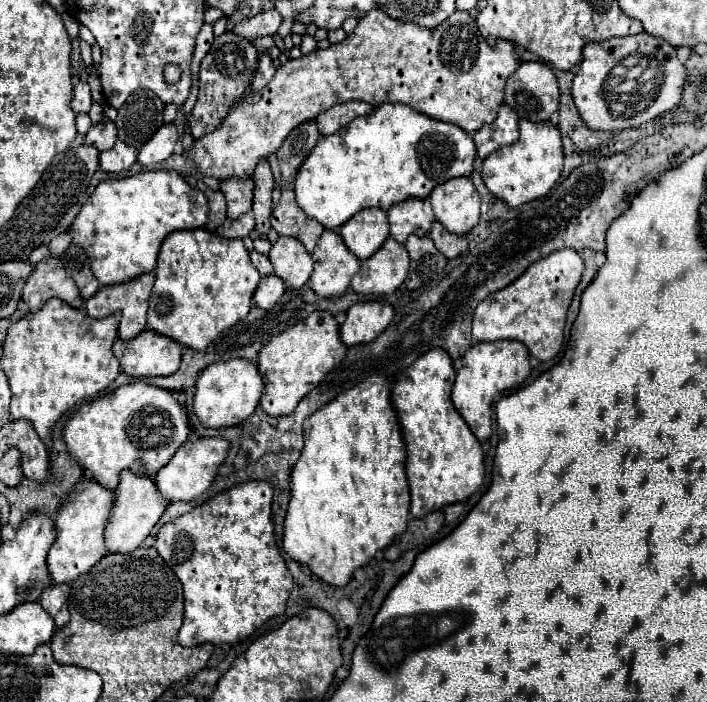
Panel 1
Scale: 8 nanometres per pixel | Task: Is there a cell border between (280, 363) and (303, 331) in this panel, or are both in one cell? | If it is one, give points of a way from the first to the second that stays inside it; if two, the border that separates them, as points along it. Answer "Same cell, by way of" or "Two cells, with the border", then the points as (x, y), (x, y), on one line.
Same cell, by way of (289, 362)

